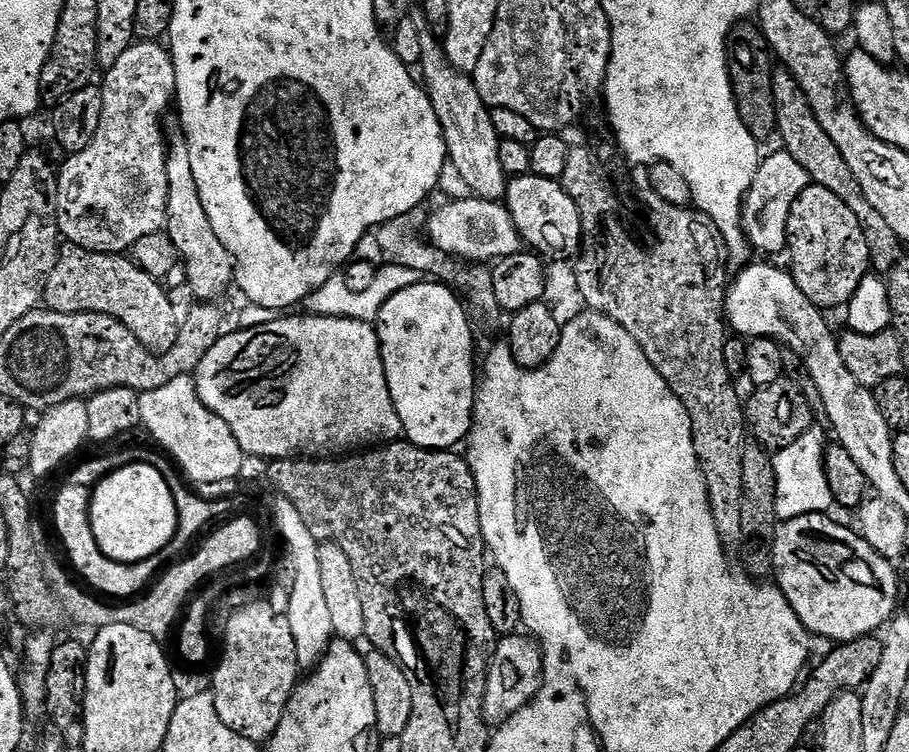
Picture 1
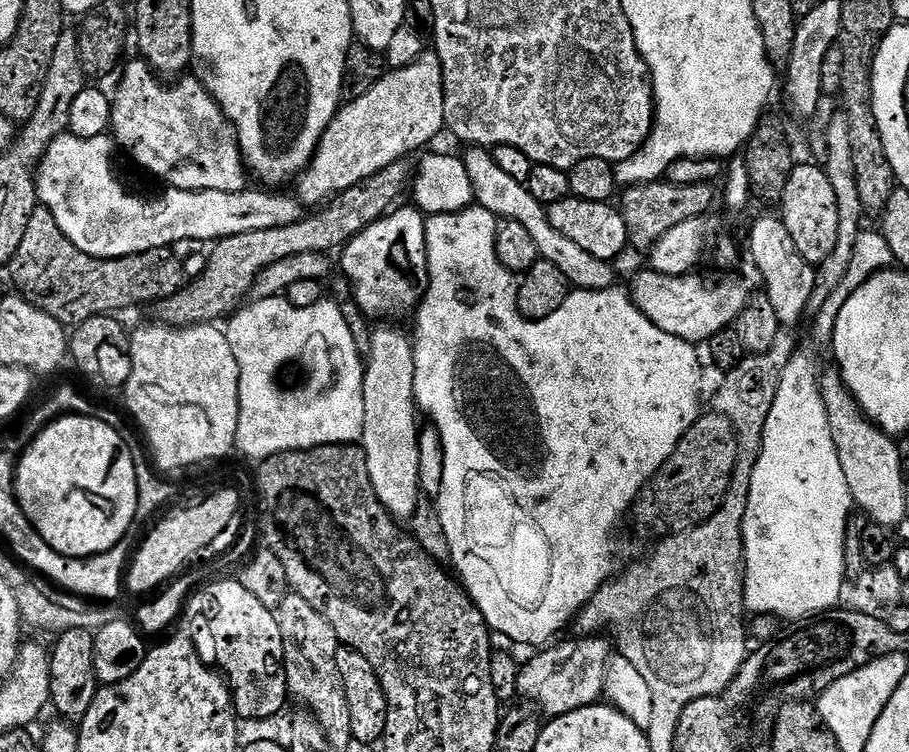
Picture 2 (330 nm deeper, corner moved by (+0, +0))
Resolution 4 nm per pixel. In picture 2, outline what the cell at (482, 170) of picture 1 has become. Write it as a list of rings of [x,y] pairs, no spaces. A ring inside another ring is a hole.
[[[469,147],[462,159],[466,166],[466,174],[470,174],[470,186],[475,203],[479,207],[490,210],[501,220],[513,220],[521,226],[526,226],[530,230],[530,235],[534,237],[534,243],[538,245],[540,258],[546,262],[554,262],[558,270],[567,278],[569,285],[573,289],[586,292],[603,292],[611,289],[616,280],[616,272],[613,265],[602,258],[594,258],[582,250],[575,242],[570,242],[554,226],[550,226],[548,209],[534,198],[530,198],[530,190],[523,184],[519,184],[514,178],[509,178],[507,174],[498,167],[498,162],[494,162],[491,151],[486,148]]]

